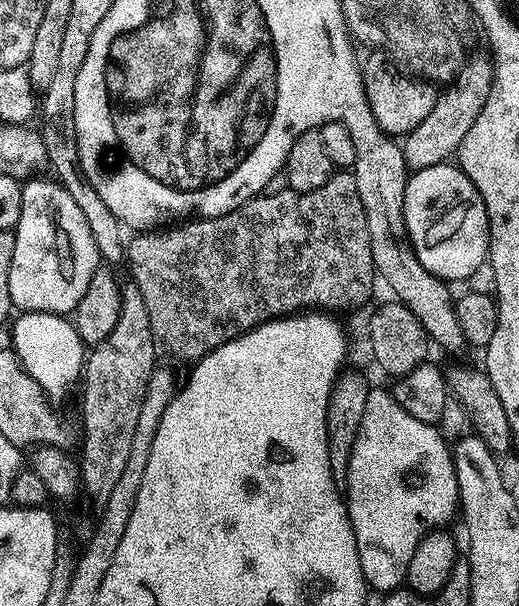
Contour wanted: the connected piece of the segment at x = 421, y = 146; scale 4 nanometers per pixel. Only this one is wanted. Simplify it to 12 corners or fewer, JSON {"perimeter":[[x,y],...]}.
{"perimeter":[[466,56],[404,138],[410,170],[456,154],[491,95],[494,62]]}

